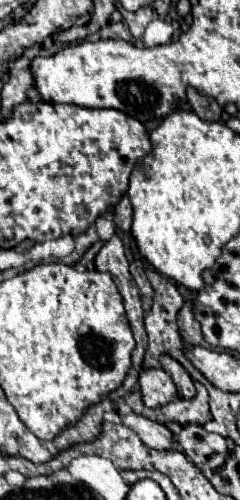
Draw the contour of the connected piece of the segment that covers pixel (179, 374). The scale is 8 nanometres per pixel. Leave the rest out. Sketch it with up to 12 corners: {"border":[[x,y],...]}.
{"border":[[161,356],[163,370],[171,374],[179,396],[191,400],[195,386],[183,366]]}

